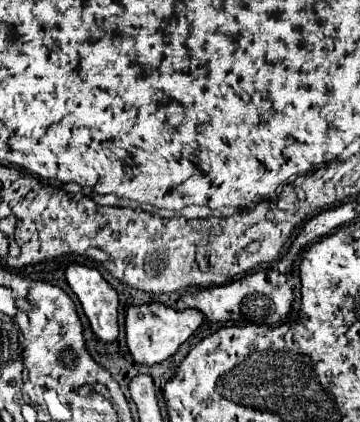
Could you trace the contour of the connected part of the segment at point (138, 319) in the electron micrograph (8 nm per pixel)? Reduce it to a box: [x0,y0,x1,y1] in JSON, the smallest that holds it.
[126,303,204,365]

